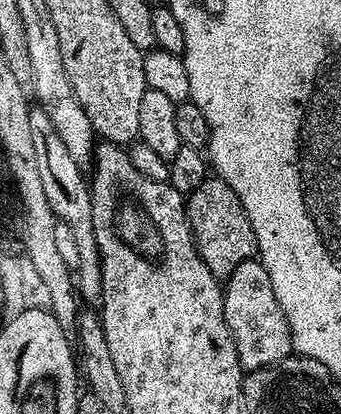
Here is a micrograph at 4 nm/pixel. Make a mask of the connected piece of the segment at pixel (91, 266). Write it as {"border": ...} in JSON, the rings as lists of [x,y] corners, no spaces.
{"border":[[[38,104],[32,105],[29,112],[29,132],[33,132],[33,149],[37,155],[37,169],[41,176],[41,184],[45,187],[45,200],[49,200],[49,208],[53,208],[56,219],[69,224],[69,228],[73,228],[73,237],[77,240],[78,297],[84,303],[87,301],[87,304],[102,303],[103,285],[101,284],[101,264],[99,263],[97,238],[93,236],[91,187],[85,177],[84,167],[79,166],[73,160],[73,156],[69,156],[69,148],[65,148],[61,136],[57,136],[57,128],[53,128],[53,120],[49,120],[48,114]]]}

